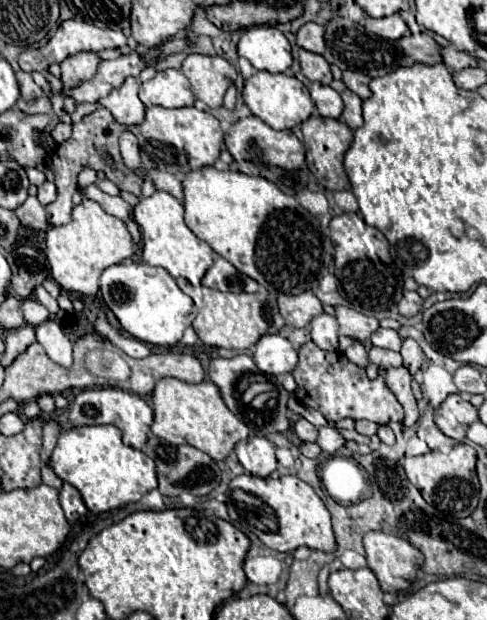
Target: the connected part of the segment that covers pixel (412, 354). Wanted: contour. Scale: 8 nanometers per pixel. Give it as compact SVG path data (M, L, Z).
M404 339L402 341L402 349L400 349L400 355L404 359L404 367L416 375L416 371L422 367L424 363L424 351L420 349L420 345L414 341L414 339Z

